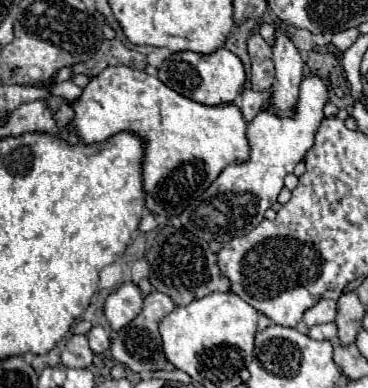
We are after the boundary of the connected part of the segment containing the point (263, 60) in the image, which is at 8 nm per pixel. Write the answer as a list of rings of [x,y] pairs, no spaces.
[[[260,33],[250,35],[248,53],[252,61],[252,91],[268,91],[274,83],[274,63],[272,63],[272,47],[262,39]]]

